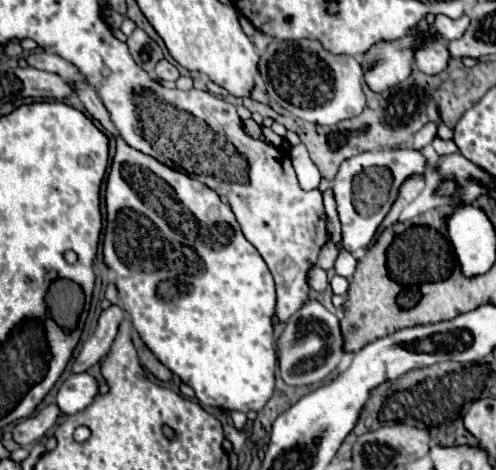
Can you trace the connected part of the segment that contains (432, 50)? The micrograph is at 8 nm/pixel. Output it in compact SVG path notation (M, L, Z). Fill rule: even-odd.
M432 42L432 46L420 46L416 50L416 68L424 74L440 74L450 60L450 52L446 44Z

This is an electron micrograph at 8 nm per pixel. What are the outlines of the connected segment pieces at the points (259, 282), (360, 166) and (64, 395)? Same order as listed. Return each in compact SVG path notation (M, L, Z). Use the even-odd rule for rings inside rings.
M118 140L116 146L116 156L112 160L110 176L106 182L106 208L108 208L108 224L106 224L106 234L104 234L104 262L108 268L116 272L116 288L120 296L120 306L130 314L134 328L138 330L140 338L144 344L150 348L150 352L174 374L180 376L180 380L188 386L194 388L196 398L206 404L206 406L216 406L216 408L226 408L226 410L262 410L264 404L270 400L272 390L274 390L274 378L276 378L276 350L274 350L274 332L272 332L272 316L274 316L274 306L276 306L276 290L272 282L272 274L268 266L264 266L264 260L260 258L258 250L244 238L232 210L228 204L220 200L220 196L204 186L198 180L188 178L182 172L176 172L160 162L156 158L148 158L146 154L140 154L138 150L132 150L124 140ZM182 208L190 212L202 226L182 226Z
M386 148L376 152L362 152L358 156L352 156L344 160L338 168L338 174L334 176L332 192L336 200L338 218L342 224L342 246L348 252L356 252L358 248L366 248L380 222L388 214L390 206L394 204L398 196L400 184L410 174L422 174L426 170L428 160L418 150L406 150L406 148Z
M80 372L64 380L64 384L58 390L56 404L64 416L70 416L84 410L94 400L96 394L98 394L96 380L90 374Z

